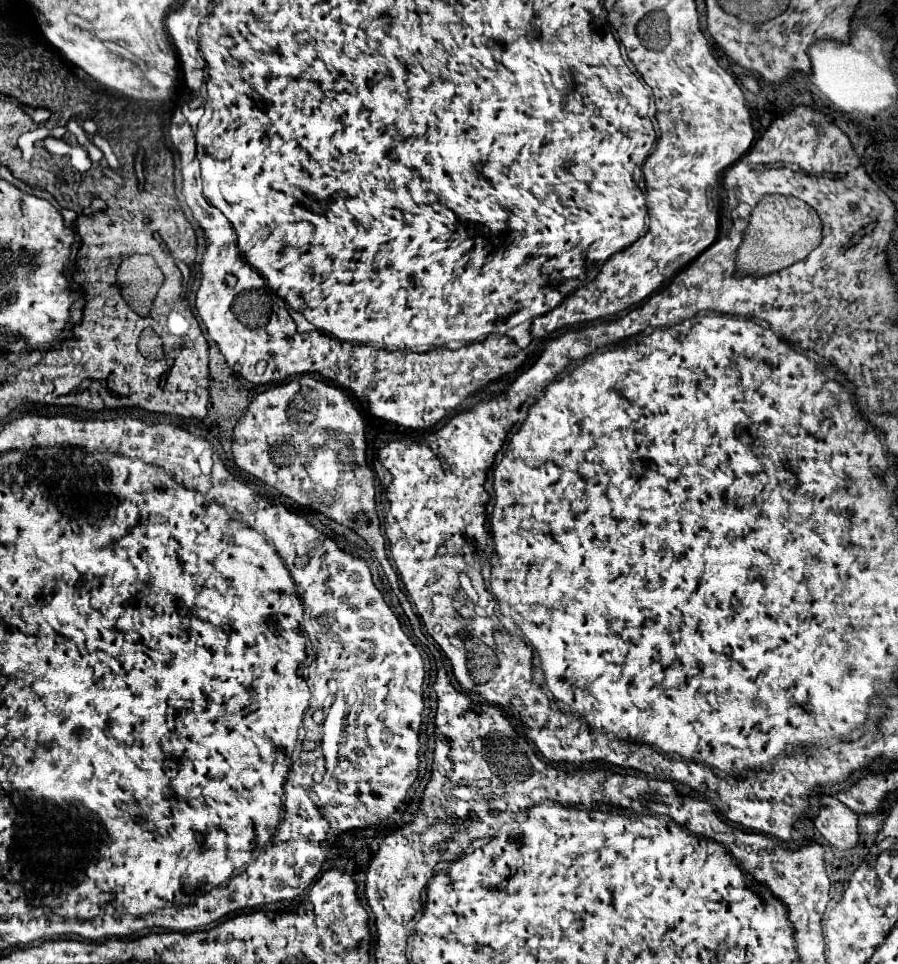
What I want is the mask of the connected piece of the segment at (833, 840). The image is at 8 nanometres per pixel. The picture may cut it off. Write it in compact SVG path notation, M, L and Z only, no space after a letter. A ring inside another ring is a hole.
M823 797L819 813L815 817L815 827L819 833L839 851L855 849L859 841L857 823L859 817L849 807L845 807L835 797Z

